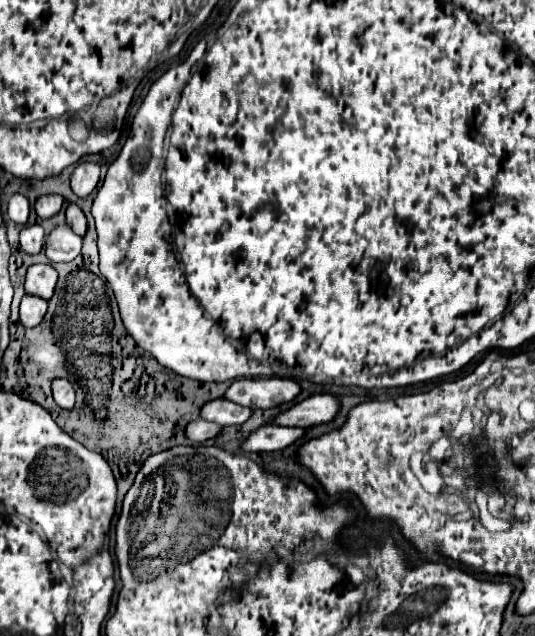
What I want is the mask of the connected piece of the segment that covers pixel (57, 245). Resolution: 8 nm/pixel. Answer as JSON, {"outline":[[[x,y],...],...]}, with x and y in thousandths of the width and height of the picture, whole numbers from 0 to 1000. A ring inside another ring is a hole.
{"outline":[[[107,355],[84,381],[84,399],[95,415],[107,412],[133,412],[151,399],[151,374],[133,365],[125,355]]]}

